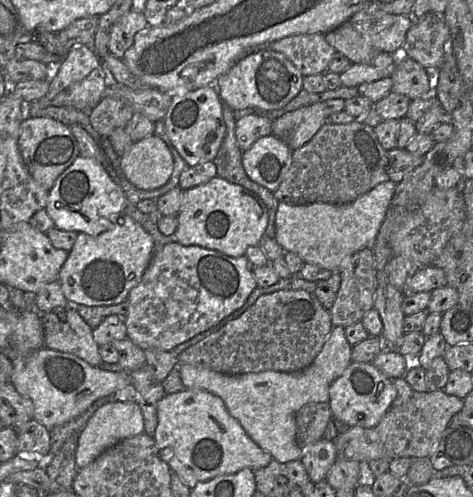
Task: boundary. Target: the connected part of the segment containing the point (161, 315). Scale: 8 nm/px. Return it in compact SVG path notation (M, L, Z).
M178 242L164 245L153 254L141 281L128 294L128 312L125 318L127 338L142 350L174 349L242 307L258 287L253 271L246 255L233 258L216 250L197 245L184 246Z

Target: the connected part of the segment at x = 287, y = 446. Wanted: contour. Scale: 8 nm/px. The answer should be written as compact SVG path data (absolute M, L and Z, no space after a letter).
M333 326L324 346L314 361L296 372L263 371L243 375L229 375L190 364L178 364L178 370L186 389L199 389L220 397L233 418L243 427L249 437L274 460L281 463L299 460L303 449L296 442L296 413L308 403L329 403L329 388L352 363L352 346L348 343L344 327Z

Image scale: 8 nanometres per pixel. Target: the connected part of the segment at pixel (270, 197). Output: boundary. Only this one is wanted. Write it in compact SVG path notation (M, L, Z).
M222 102L222 108L226 132L221 147L216 157L213 159L217 168L217 176L231 183L238 184L259 195L265 203L268 211L268 224L265 230L265 236L275 239L275 221L279 201L275 198L272 191L252 181L246 174L242 164L243 152L239 148L236 139L234 110L232 110L232 108L224 102Z

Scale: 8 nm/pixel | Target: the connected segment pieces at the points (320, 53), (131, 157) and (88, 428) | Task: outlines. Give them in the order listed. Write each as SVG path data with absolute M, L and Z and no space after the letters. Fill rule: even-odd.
M321 33L287 36L266 47L285 55L303 76L327 72L336 52Z
M154 134L133 143L121 157L125 178L142 190L154 190L165 185L173 167L167 145Z
M108 400L88 420L80 433L76 450L77 469L86 467L106 449L119 441L141 433L144 433L144 419L139 405L136 402Z

